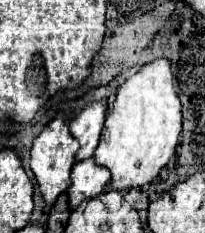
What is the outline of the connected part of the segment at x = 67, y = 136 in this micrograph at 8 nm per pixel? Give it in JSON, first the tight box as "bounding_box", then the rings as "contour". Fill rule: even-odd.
{"bounding_box":[30,114,78,204],"contour":[[[56,114],[44,128],[42,132],[36,136],[32,150],[30,150],[30,168],[36,176],[38,188],[44,196],[44,200],[48,204],[54,204],[54,200],[58,198],[60,192],[66,192],[70,188],[70,170],[76,162],[76,152],[78,152],[78,144],[76,138],[70,134],[68,128],[68,120],[64,114]]]}

